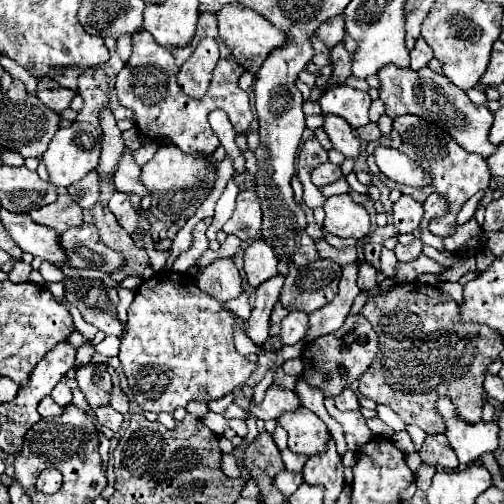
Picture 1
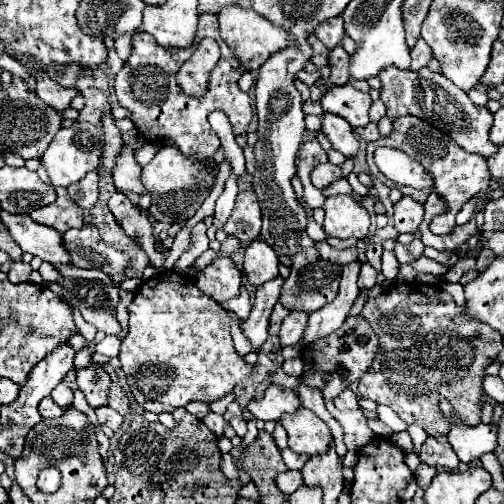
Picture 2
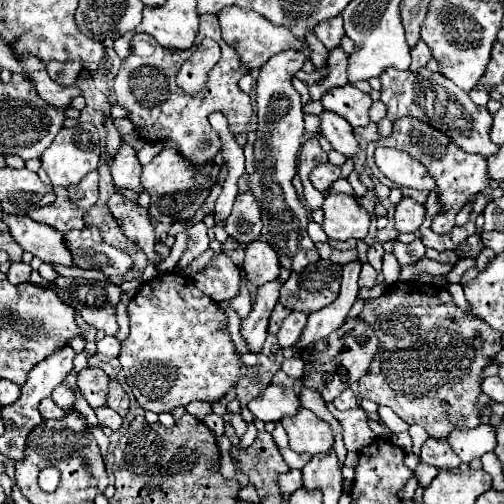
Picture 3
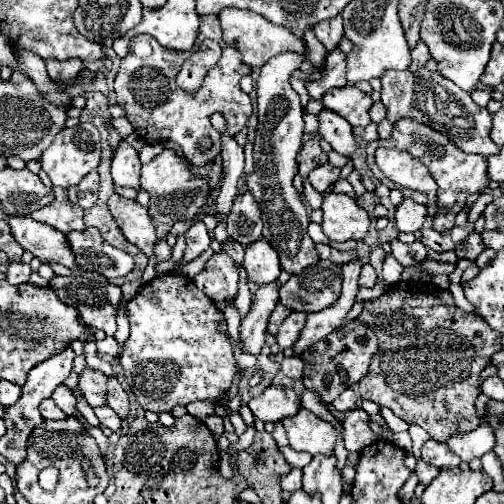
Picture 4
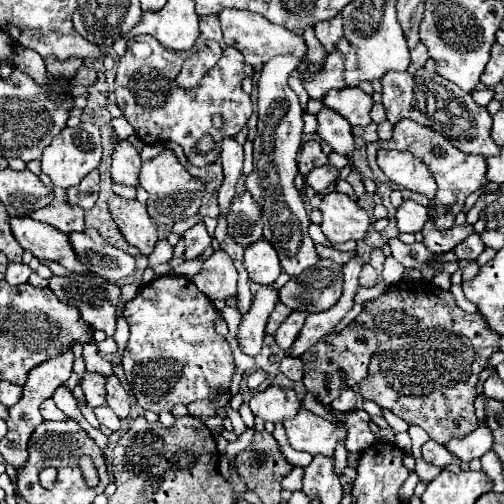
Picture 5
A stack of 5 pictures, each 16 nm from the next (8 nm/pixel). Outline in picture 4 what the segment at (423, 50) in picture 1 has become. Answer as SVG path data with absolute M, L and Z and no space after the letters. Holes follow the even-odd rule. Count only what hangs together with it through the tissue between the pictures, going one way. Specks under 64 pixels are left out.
M418 42L418 46L412 50L412 64L408 66L408 72L416 72L430 60L428 56L428 46L424 42Z

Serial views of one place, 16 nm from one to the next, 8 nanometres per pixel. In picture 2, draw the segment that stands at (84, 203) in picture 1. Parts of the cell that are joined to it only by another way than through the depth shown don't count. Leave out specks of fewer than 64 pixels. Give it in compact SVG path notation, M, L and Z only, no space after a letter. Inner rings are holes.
M92 170L74 186L68 186L68 194L80 208L84 208L84 210L92 208L98 200L98 172Z

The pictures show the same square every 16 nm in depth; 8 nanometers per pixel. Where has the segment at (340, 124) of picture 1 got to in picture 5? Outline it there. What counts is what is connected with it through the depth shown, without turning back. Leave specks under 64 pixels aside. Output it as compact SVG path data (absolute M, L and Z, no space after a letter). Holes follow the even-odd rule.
M322 106L322 110L316 114L316 120L318 120L316 134L320 136L320 140L330 144L332 150L336 150L338 154L346 156L354 152L354 136L350 134L350 124L348 120L344 120L344 116Z

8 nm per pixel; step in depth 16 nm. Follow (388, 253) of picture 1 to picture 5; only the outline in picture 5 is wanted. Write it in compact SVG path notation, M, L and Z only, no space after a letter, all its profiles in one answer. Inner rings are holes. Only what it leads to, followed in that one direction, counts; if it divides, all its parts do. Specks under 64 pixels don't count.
M390 256L390 258L386 258L386 262L384 262L382 280L384 280L384 284L386 284L386 286L390 286L390 284L398 282L398 280L402 278L402 274L404 274L404 272L406 272L406 268L404 268L398 260L394 260L394 258Z

